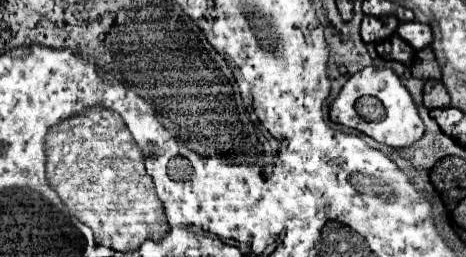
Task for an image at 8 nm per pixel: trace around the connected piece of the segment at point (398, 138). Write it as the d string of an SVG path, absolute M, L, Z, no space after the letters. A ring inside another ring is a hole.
M364 67L362 71L354 73L344 87L340 89L338 97L332 101L330 105L330 119L334 123L342 123L344 127L352 127L358 129L366 135L370 135L374 141L378 143L386 143L390 147L408 147L412 143L416 143L422 135L424 135L424 123L416 111L416 105L408 93L408 89L400 83L398 75L392 69L378 69L378 67ZM360 95L374 95L382 101L384 109L386 109L386 117L382 121L374 121L368 123L362 117L358 117L358 113L354 111L354 101Z

